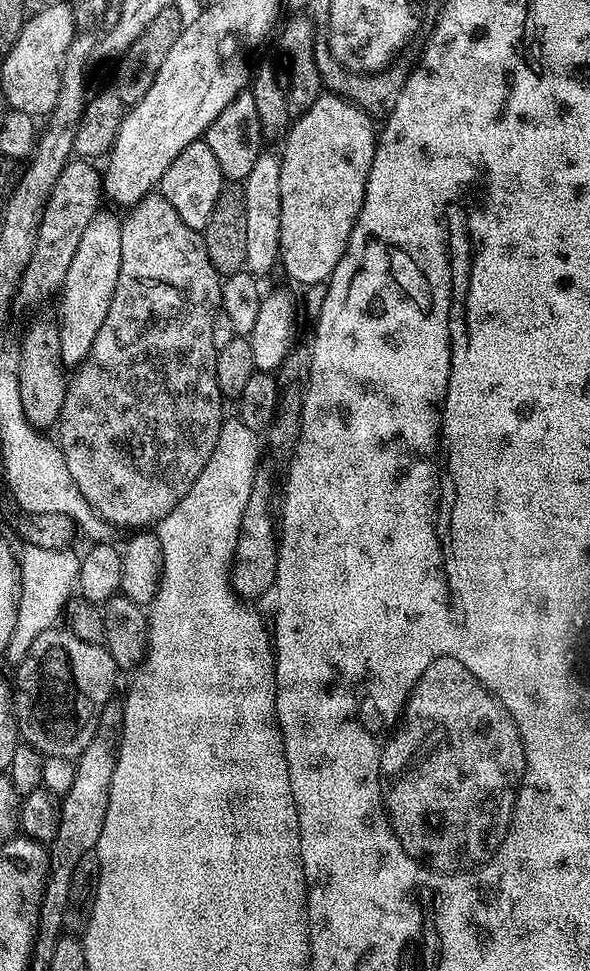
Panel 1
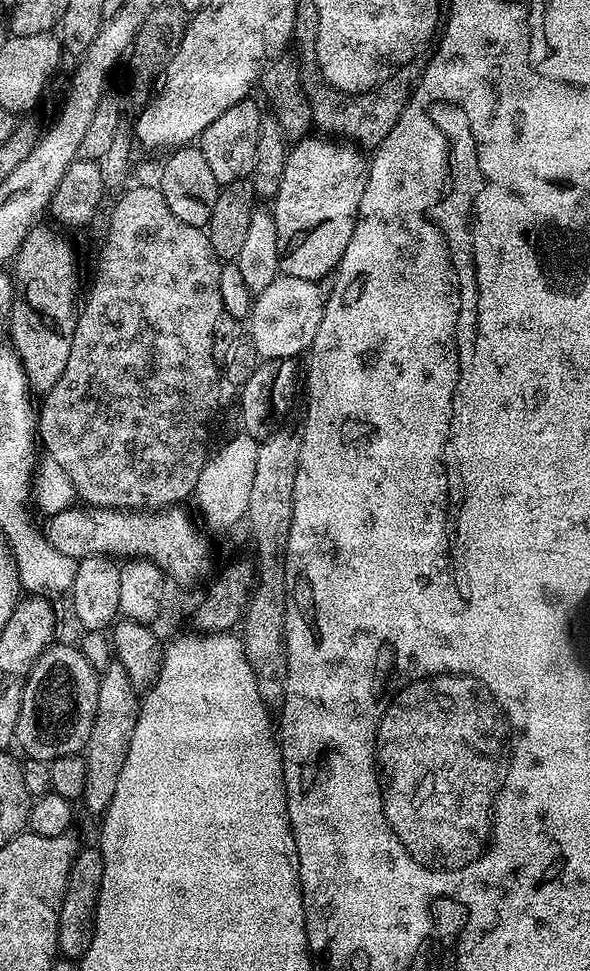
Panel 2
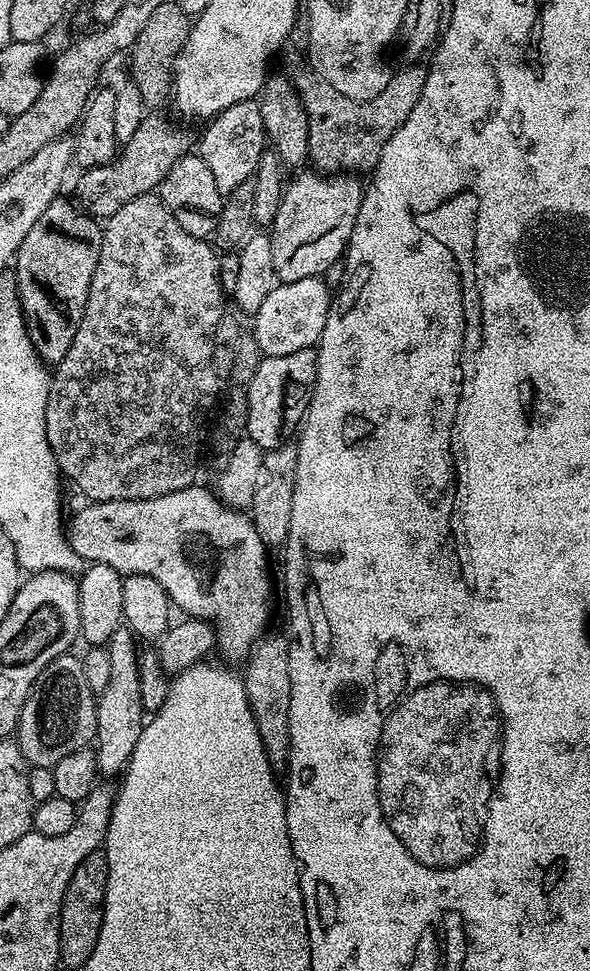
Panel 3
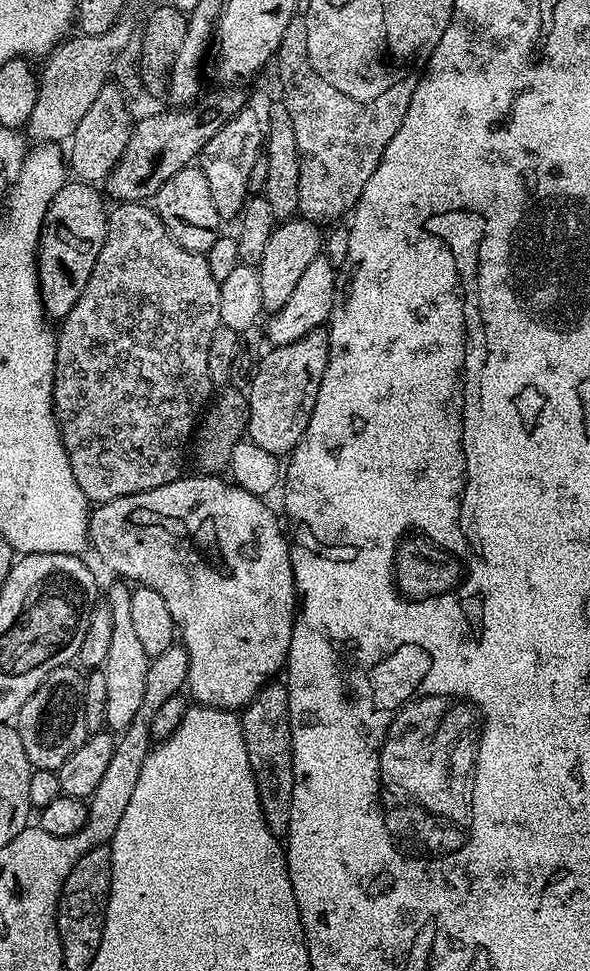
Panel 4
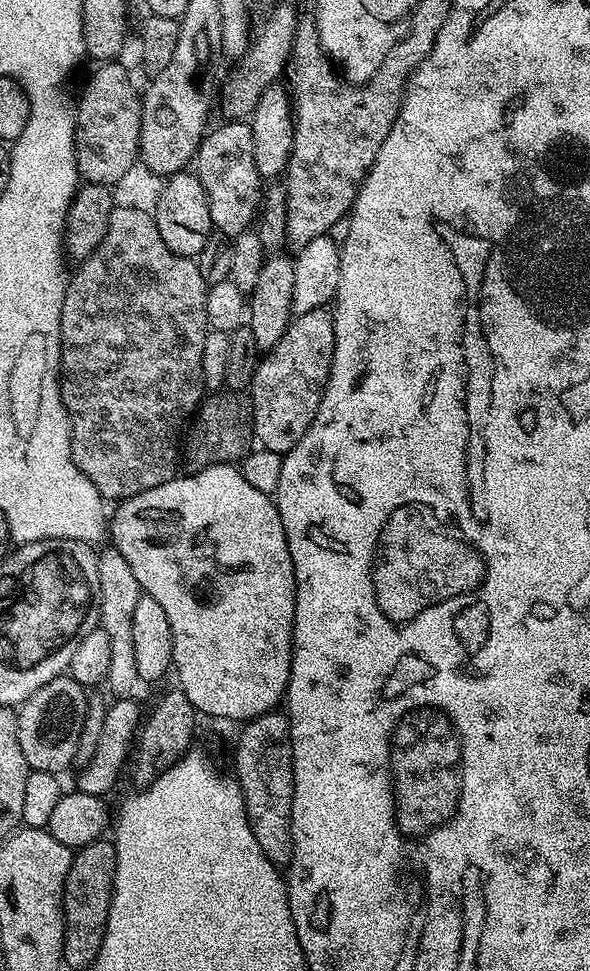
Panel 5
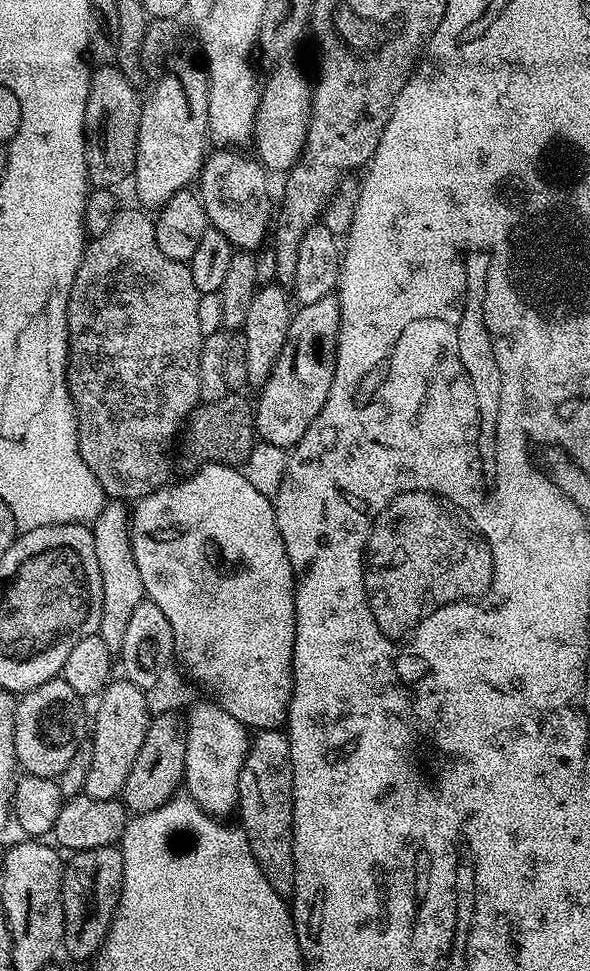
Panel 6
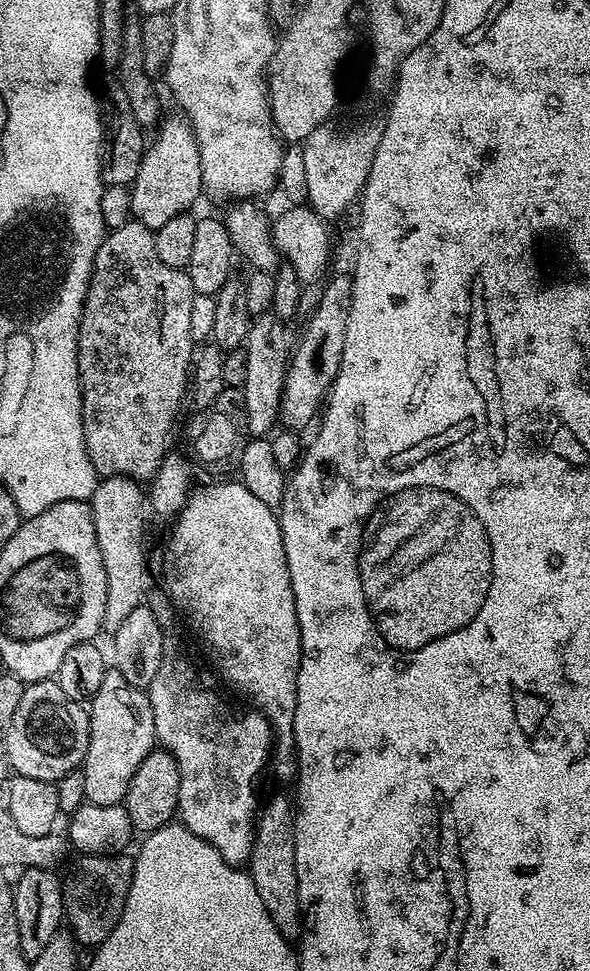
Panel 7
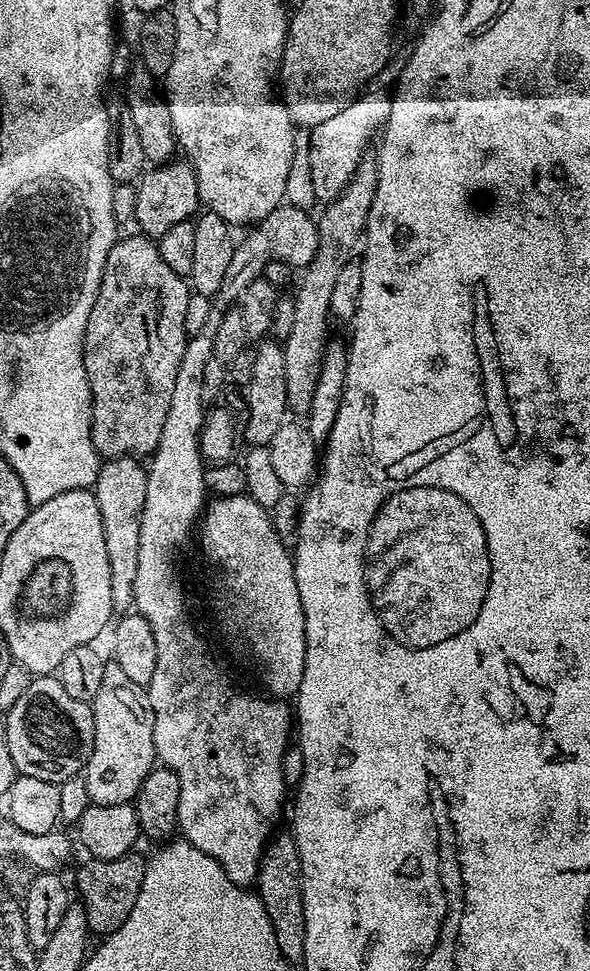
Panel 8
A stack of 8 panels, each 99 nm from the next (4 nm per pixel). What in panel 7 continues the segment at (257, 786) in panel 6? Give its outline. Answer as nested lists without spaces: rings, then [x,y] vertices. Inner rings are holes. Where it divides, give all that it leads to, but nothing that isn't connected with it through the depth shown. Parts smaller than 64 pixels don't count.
[[[272,796],[263,801],[254,820],[252,833],[252,855],[246,861],[246,871],[252,877],[266,914],[274,918],[281,934],[289,942],[295,941],[302,932],[302,917],[298,902],[298,874],[294,866],[294,804],[284,796]]]

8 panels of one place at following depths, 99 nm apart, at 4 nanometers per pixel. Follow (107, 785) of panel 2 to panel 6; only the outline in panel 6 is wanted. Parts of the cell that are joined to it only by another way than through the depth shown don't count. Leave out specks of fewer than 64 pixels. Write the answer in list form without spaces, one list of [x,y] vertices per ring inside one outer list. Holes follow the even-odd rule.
[[[120,502],[105,503],[100,517],[90,527],[94,538],[94,555],[98,557],[98,574],[102,574],[102,622],[98,634],[108,649],[116,654],[120,651],[134,609],[146,599],[142,573],[132,553],[129,509]]]

